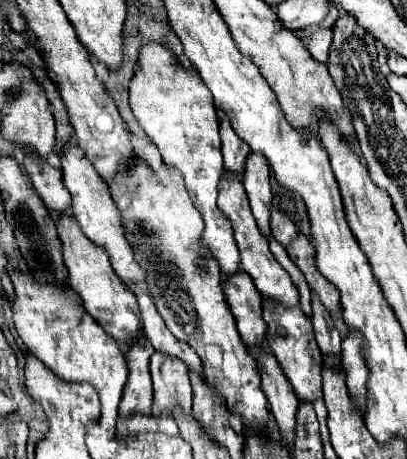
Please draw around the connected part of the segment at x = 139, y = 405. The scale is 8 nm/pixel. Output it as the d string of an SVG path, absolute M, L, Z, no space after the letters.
M136 345L126 353L128 361L128 383L124 387L124 395L120 401L118 415L120 417L130 417L130 415L150 415L152 413L152 399L154 399L154 389L152 389L152 377L150 377L150 355L154 349Z

